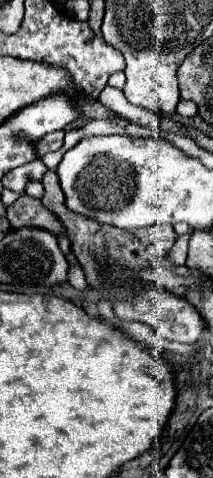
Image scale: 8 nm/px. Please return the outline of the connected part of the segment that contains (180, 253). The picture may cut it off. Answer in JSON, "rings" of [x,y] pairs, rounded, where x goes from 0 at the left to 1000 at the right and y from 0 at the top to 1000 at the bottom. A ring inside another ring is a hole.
{"rings":[[[840,492],[822,513],[803,517],[803,529],[784,529],[784,546],[812,550],[822,559],[859,559],[869,554],[869,538],[878,538],[878,504],[887,504],[887,492]]]}

